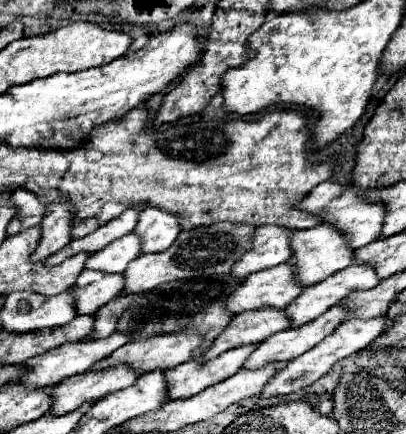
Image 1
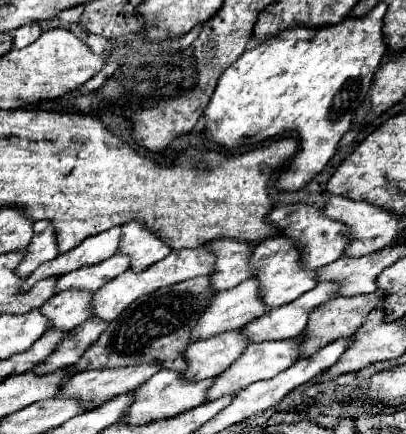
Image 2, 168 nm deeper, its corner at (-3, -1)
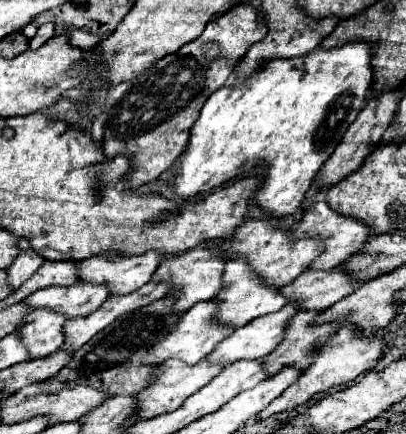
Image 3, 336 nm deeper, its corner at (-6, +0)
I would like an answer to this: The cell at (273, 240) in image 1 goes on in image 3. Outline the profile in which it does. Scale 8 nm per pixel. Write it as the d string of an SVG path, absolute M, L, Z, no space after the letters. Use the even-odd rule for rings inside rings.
M194 247L182 255L166 257L160 269L156 271L156 277L174 277L174 289L182 289L178 297L178 309L186 311L198 301L214 299L222 291L222 275L224 275L226 255L220 247Z

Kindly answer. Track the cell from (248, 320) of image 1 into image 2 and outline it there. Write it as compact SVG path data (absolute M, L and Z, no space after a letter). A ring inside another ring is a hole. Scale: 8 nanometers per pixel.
M241 330L223 332L209 340L195 342L183 352L183 358L187 360L187 370L181 374L189 382L215 378L241 356L245 346L249 346L249 342L241 334Z

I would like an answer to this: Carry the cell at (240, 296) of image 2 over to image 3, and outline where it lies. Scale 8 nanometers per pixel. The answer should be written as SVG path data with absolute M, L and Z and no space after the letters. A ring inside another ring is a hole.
M210 299L210 301L200 301L196 303L192 309L188 309L182 317L182 321L172 329L172 333L162 339L156 347L154 347L154 357L146 357L144 361L158 361L158 363L164 363L166 359L170 357L178 357L190 365L196 365L202 357L206 357L208 353L214 351L214 347L226 339L230 333L234 333L234 327L230 325L224 325L216 319L216 313L218 313L218 305L220 301L218 299Z

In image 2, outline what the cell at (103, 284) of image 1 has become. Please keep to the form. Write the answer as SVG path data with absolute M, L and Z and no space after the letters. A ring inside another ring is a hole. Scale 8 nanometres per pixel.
M67 290L49 298L39 310L43 310L47 320L51 320L51 328L73 330L91 318L91 298L91 292Z

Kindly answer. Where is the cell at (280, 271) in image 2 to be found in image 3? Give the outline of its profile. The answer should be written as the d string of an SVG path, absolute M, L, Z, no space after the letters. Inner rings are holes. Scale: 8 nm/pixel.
M236 257L226 261L226 277L222 279L222 293L218 293L218 301L222 301L222 309L218 309L218 317L222 321L230 321L230 325L246 325L256 317L280 311L286 303L288 297L280 293L280 287L268 285L258 273L254 273L250 261L246 257Z

